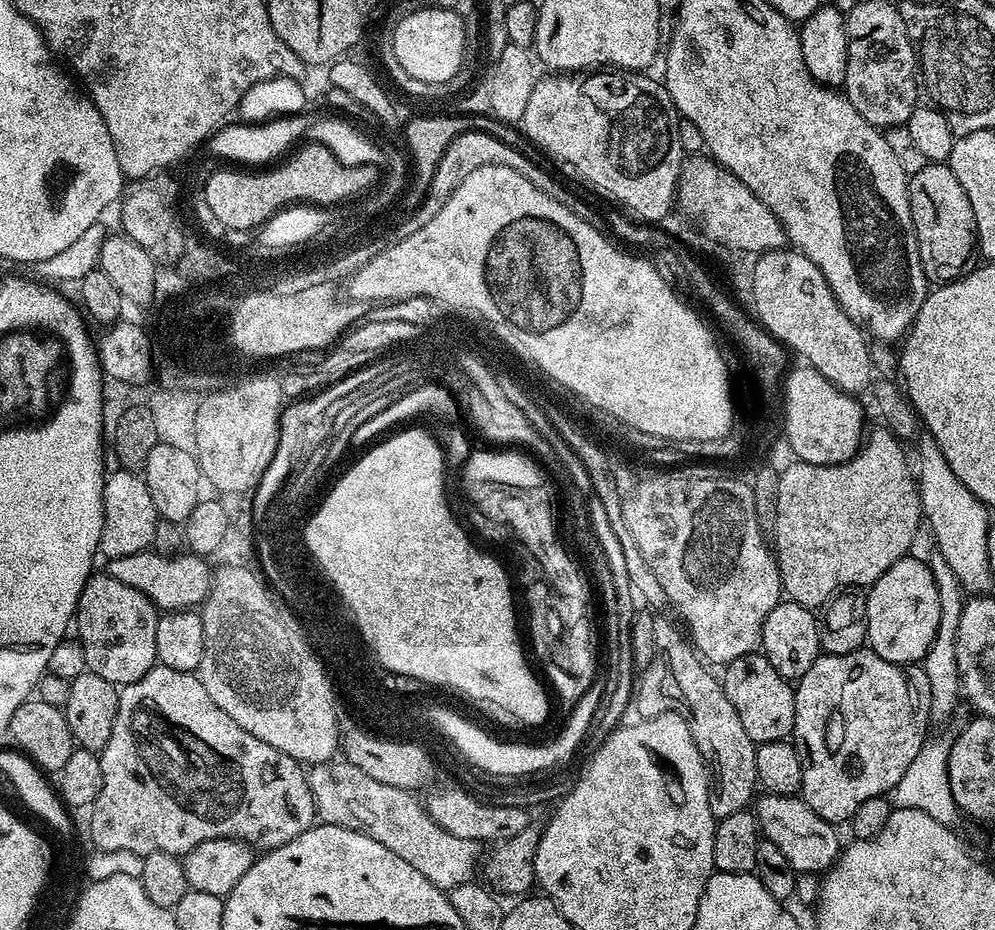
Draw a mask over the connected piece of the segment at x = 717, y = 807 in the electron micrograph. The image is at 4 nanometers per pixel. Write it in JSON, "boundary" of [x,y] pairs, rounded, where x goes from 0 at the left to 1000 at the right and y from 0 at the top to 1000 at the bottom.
{"boundary":[[[666,665],[660,666],[657,673],[659,702],[653,716],[646,719],[644,727],[647,728],[644,731],[642,728],[637,757],[643,760],[644,771],[664,770],[668,765],[679,766],[691,777],[693,789],[714,827],[716,876],[727,880],[742,875],[757,863],[762,852],[758,824],[760,800],[742,773],[742,763],[734,759],[727,734],[716,728],[717,719],[705,709],[688,681],[680,675],[670,671]]]}

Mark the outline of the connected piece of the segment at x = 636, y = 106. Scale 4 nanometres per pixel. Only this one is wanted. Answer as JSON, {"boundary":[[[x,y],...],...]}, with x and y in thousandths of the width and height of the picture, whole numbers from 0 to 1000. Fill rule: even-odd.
{"boundary":[[[595,75],[592,76],[590,80],[547,80],[542,83],[539,87],[539,91],[537,92],[537,98],[533,100],[533,110],[529,114],[529,123],[527,124],[526,130],[525,130],[525,141],[530,147],[532,152],[536,151],[537,154],[540,155],[541,158],[544,159],[547,163],[552,163],[553,167],[556,168],[559,172],[564,172],[567,176],[572,176],[573,180],[576,181],[577,184],[580,185],[581,188],[584,189],[585,192],[588,194],[589,197],[592,198],[595,202],[600,202],[601,205],[604,206],[605,210],[608,211],[611,215],[620,215],[622,223],[624,225],[630,226],[636,233],[642,234],[644,238],[647,239],[667,239],[663,237],[667,237],[671,232],[671,227],[674,226],[674,224],[677,224],[677,216],[680,214],[681,211],[681,199],[683,196],[683,186],[689,175],[689,165],[685,161],[685,153],[683,152],[683,131],[684,131],[684,124],[682,120],[680,120],[679,115],[677,114],[677,110],[673,105],[673,101],[671,98],[668,97],[666,89],[662,85],[659,86],[655,82],[655,80],[648,80],[646,76],[641,77],[633,77],[630,75]]]}

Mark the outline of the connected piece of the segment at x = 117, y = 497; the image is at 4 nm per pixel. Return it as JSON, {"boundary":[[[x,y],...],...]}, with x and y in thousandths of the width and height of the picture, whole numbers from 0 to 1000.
{"boundary":[[[120,505],[110,508],[105,514],[103,531],[103,574],[98,590],[102,599],[109,602],[125,600],[128,597],[148,594],[153,589],[156,563],[159,558],[155,535],[147,523],[144,511],[140,508]]]}

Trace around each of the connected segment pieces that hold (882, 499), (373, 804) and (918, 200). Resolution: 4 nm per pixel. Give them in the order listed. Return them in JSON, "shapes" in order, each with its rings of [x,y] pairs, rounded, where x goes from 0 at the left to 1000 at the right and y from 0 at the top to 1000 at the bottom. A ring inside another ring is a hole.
{"shapes":[[[[883,458],[871,466],[870,472],[865,476],[863,486],[858,492],[854,492],[845,499],[809,499],[807,497],[796,497],[792,504],[785,506],[782,518],[782,563],[781,576],[778,582],[778,597],[780,606],[784,610],[784,630],[787,640],[798,648],[804,649],[808,654],[817,656],[823,655],[832,648],[841,637],[845,634],[856,634],[860,628],[875,630],[898,604],[903,604],[908,598],[914,597],[918,592],[917,584],[921,581],[921,571],[927,568],[927,547],[925,544],[925,526],[922,513],[919,511],[919,503],[913,500],[913,495],[909,491],[910,478],[906,472],[901,470],[892,459]]],[[[349,819],[338,820],[315,822],[308,830],[321,885],[344,888],[348,892],[368,897],[372,901],[376,901],[376,905],[384,905],[384,910],[388,910],[388,914],[396,914],[396,918],[400,918],[400,923],[412,927],[412,931],[416,931],[416,935],[420,935],[420,940],[424,940],[424,944],[432,944],[432,948],[436,948],[436,953],[447,957],[453,957],[459,951],[467,951],[479,941],[480,930],[484,925],[483,904],[460,901],[456,897],[452,897],[452,892],[444,892],[444,888],[440,888],[426,872],[425,863],[414,857],[417,855],[411,848],[388,845],[388,841],[380,841],[377,837],[364,832],[364,828],[360,828],[360,824]]],[[[933,174],[915,189],[913,212],[927,290],[937,303],[962,300],[974,287],[973,278],[981,271],[979,225],[975,223],[975,213],[971,213],[971,204],[967,204],[967,196],[959,191],[952,175]]]]}

